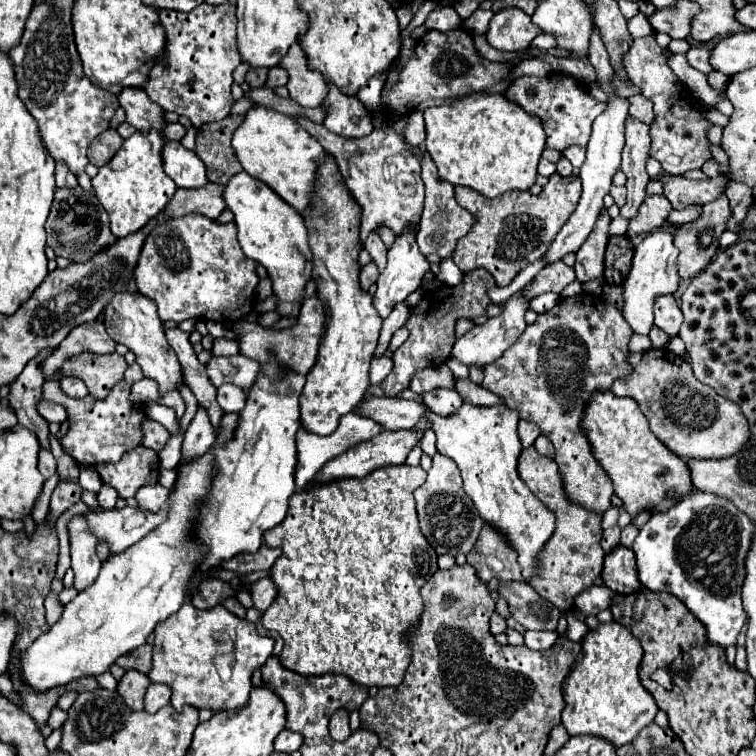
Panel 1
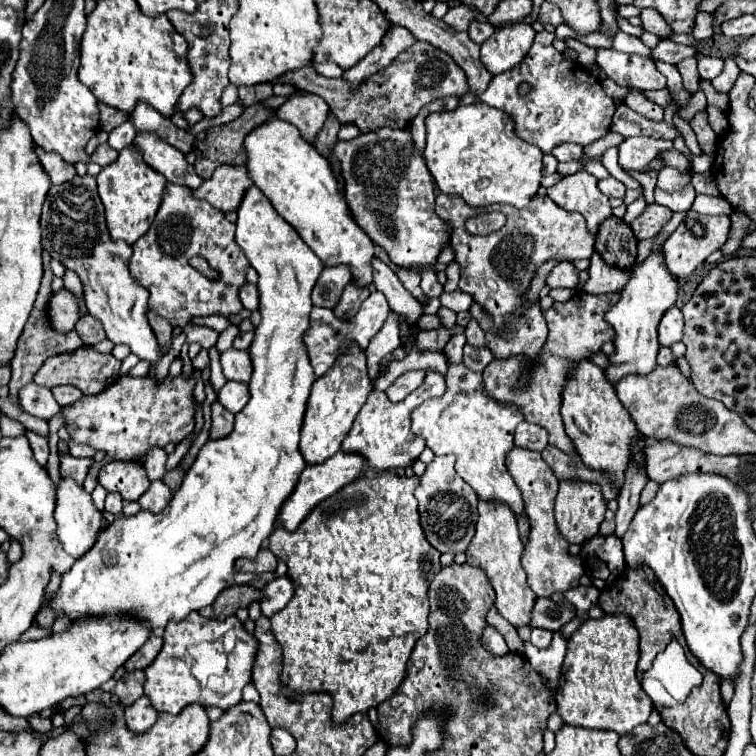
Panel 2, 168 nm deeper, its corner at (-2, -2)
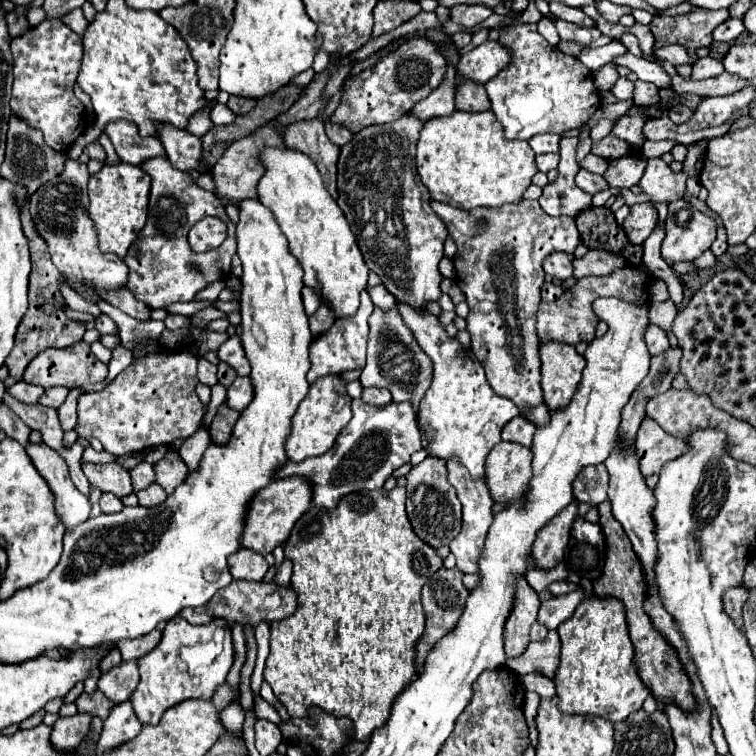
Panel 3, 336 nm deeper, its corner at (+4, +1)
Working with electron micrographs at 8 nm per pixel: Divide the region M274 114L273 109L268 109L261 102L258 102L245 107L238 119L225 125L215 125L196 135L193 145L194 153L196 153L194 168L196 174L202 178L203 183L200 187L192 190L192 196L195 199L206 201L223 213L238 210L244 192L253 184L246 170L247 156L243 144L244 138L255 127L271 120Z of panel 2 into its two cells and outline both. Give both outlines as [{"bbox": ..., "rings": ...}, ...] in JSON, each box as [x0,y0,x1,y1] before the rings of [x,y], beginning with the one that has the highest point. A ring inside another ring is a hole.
[{"bbox":[193,102,275,180],"rings":[[[258,102],[249,107],[245,107],[238,119],[230,121],[230,123],[225,125],[215,125],[198,133],[193,145],[194,153],[196,153],[196,163],[194,163],[196,174],[202,178],[202,180],[206,180],[211,178],[214,170],[220,168],[222,165],[244,165],[247,161],[243,144],[244,138],[248,136],[248,133],[253,131],[255,127],[259,127],[265,123],[265,121],[271,120],[274,114],[275,111],[273,111],[273,109],[268,109],[264,107],[261,102]]]},{"bbox":[192,164,253,213],"rings":[[[246,164],[222,165],[214,170],[211,178],[203,180],[200,187],[192,190],[195,199],[206,201],[223,213],[237,211],[244,192],[253,184],[248,176]]]}]

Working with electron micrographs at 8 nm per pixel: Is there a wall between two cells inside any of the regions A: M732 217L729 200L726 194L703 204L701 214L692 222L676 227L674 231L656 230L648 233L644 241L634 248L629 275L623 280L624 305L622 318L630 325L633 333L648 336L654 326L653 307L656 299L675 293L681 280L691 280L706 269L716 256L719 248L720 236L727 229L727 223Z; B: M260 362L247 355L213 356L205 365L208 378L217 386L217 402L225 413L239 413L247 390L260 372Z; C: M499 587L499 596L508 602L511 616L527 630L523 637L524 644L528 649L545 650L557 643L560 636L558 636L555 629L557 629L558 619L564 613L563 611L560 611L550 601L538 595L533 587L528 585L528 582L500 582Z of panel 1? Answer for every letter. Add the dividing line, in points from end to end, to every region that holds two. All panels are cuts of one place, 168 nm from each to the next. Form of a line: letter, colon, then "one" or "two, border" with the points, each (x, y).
A: two, border (674, 231), (672, 243), (678, 251), (676, 272), (680, 278)
B: two, border (217, 386), (230, 382), (245, 391)
C: two, border (527, 630), (541, 629), (554, 630)

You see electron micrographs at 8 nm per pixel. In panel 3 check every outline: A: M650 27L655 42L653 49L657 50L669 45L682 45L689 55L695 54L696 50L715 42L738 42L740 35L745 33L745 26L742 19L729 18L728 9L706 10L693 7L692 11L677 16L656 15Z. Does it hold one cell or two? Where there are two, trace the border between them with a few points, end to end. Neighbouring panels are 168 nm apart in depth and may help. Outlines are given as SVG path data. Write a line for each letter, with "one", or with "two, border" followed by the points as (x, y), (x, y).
A: two, border (728, 16), (711, 32), (713, 40)

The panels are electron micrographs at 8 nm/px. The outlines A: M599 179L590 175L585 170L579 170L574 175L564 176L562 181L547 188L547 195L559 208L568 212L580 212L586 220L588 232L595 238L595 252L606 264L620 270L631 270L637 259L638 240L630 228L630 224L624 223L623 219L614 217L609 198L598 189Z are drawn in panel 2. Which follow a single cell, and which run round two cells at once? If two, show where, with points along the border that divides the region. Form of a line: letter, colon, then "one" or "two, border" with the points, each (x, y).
A: two, border (613, 216), (606, 218), (599, 225), (596, 229), (595, 237)

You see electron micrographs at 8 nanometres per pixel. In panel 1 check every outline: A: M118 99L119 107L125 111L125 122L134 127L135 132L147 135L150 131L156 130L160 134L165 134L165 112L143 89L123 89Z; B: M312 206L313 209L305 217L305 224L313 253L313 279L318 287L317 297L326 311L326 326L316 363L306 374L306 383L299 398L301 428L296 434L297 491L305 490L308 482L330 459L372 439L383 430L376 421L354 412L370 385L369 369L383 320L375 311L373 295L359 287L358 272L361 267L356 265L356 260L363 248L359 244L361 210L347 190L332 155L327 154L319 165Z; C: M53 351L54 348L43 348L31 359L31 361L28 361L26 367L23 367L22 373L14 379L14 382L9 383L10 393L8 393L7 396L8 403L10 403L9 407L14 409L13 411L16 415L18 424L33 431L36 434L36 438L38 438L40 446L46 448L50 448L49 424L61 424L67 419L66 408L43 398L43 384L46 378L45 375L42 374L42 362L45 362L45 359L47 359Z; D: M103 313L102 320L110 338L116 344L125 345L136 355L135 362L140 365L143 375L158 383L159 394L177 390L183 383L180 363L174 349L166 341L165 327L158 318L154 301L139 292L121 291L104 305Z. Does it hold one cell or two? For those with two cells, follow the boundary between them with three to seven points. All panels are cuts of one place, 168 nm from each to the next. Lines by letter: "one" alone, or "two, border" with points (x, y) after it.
A: one
B: two, border (353, 412), (344, 414), (339, 419), (336, 429), (327, 435), (311, 433), (301, 428)
C: two, border (42, 398), (37, 402), (36, 410), (48, 424)
D: one

